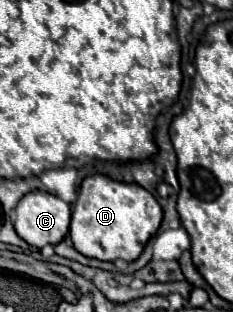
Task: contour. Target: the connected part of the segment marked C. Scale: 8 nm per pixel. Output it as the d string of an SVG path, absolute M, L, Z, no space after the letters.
M46 191L26 193L16 205L16 233L32 247L58 245L70 229L70 205Z

